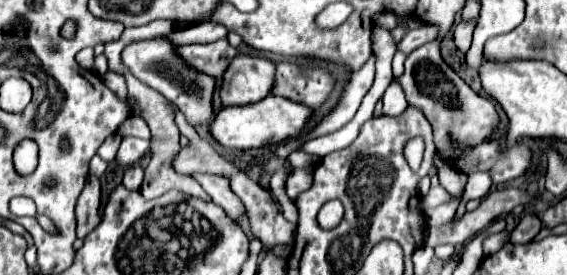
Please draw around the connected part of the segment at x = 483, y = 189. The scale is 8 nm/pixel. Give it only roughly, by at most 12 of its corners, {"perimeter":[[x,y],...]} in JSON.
{"perimeter":[[478,171],[468,176],[452,222],[466,212],[466,203],[489,193],[492,181],[488,173]]}

